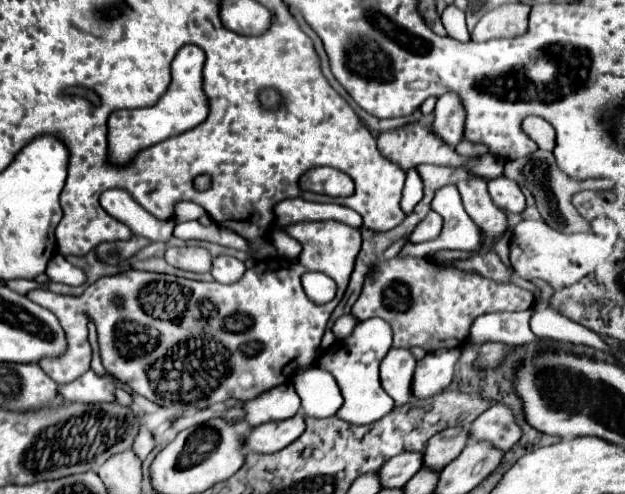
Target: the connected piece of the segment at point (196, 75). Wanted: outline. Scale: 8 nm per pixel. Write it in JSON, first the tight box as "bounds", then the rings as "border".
{"bounds":[107,45,209,166],"border":[[[195,45],[182,47],[171,64],[171,74],[173,74],[171,86],[155,106],[139,110],[119,110],[111,114],[107,162],[125,166],[143,148],[149,148],[175,134],[183,134],[207,118],[209,106],[207,106],[207,94],[203,92],[203,64],[205,64],[205,53],[201,48]]]}

